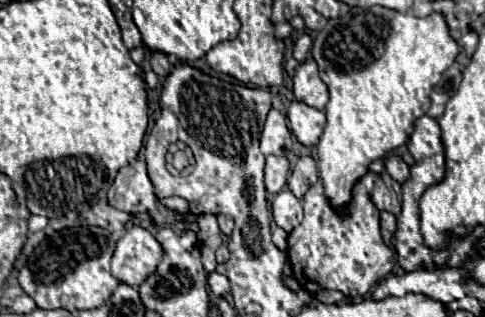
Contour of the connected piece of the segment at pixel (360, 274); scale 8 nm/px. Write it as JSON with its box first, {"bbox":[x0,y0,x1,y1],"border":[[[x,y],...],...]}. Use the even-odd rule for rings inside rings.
{"bbox":[286,172,396,298],"border":[[[366,172],[366,176],[362,176],[358,184],[354,184],[352,200],[346,212],[340,212],[330,206],[320,178],[304,194],[304,220],[288,234],[286,254],[292,264],[294,278],[306,292],[318,294],[320,290],[330,288],[340,290],[350,298],[362,298],[370,292],[374,284],[378,284],[392,272],[396,258],[380,236],[380,212],[370,200],[374,180],[376,174]]]}

